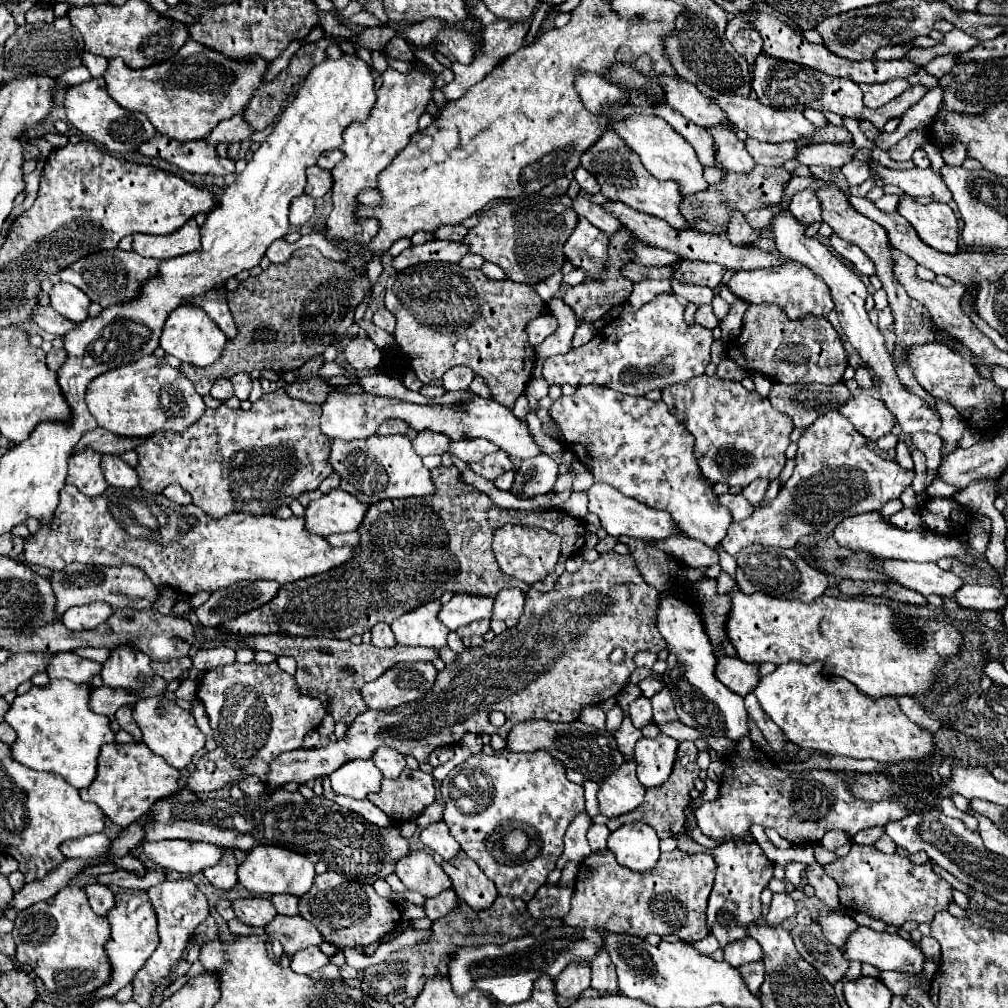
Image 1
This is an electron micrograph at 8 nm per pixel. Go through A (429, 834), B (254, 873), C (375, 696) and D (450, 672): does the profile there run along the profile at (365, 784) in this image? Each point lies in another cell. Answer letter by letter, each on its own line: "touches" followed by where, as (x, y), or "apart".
A: apart
B: apart
C: apart
D: touches (347, 762)

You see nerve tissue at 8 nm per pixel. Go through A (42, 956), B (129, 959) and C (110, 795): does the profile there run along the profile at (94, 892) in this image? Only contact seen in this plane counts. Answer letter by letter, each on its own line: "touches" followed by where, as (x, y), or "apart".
A: touches (90, 905)
B: touches (113, 905)
C: apart

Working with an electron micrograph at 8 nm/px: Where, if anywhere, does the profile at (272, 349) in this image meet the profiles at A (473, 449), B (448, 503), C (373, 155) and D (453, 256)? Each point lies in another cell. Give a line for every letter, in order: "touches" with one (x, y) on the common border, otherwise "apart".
A: apart
B: apart
C: touches (354, 267)
D: apart

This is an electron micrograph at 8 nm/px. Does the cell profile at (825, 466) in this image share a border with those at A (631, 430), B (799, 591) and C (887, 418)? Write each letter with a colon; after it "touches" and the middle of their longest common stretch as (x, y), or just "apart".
A: touches (723, 538)
B: touches (764, 546)
C: touches (852, 425)

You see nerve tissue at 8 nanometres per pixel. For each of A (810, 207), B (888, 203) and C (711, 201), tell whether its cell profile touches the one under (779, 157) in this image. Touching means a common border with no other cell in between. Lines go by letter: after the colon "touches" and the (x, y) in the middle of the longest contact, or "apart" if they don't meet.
A: apart
B: apart
C: touches (769, 165)

